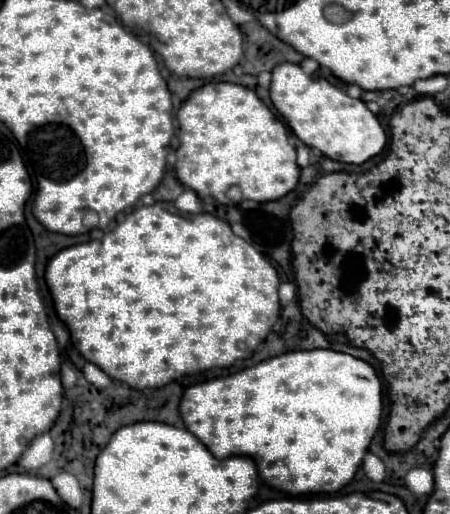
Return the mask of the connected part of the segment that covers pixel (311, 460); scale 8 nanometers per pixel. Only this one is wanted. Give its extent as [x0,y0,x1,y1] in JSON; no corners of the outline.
[180,349,382,495]

